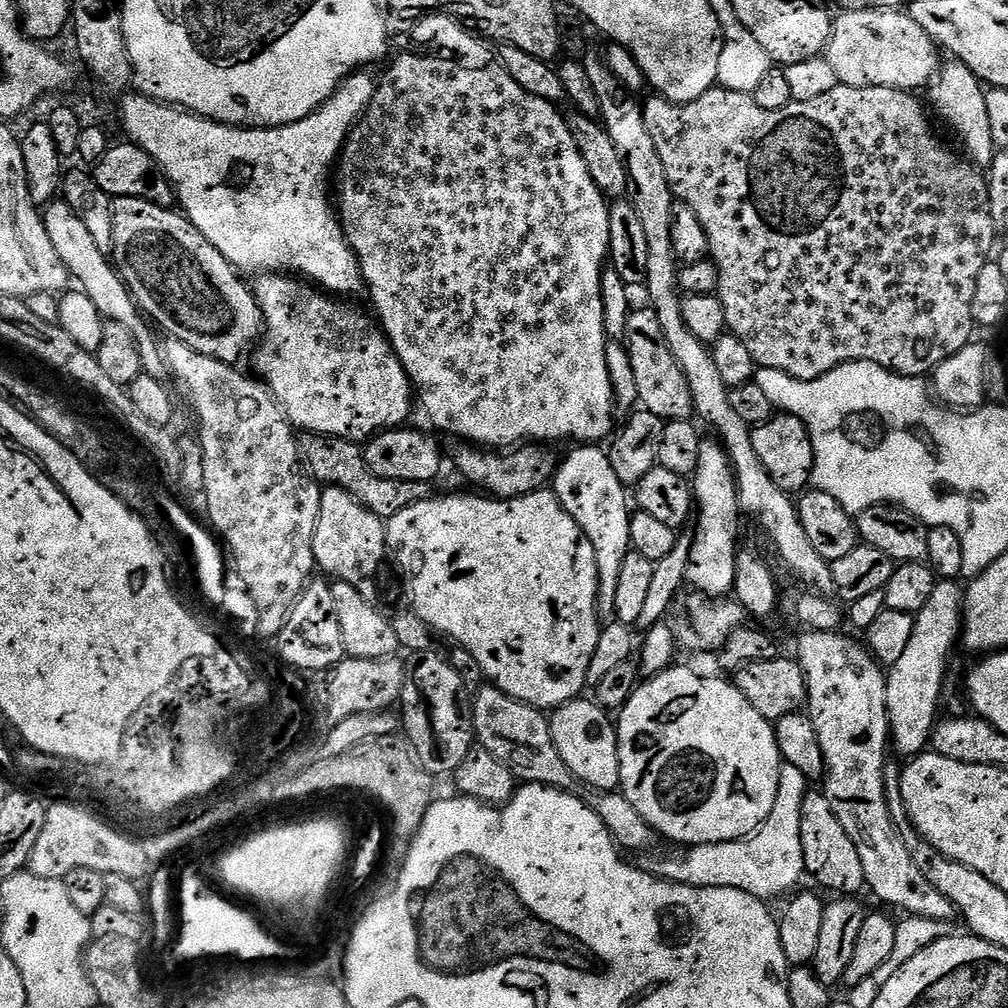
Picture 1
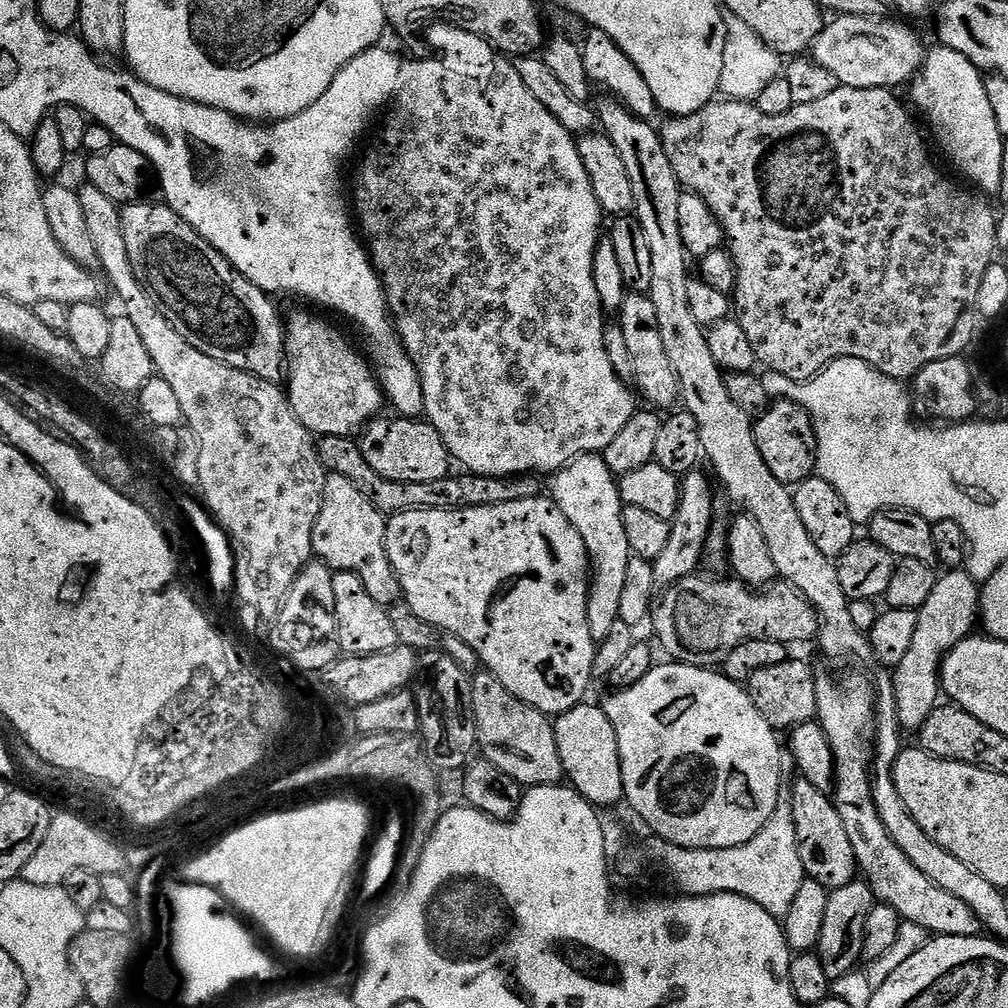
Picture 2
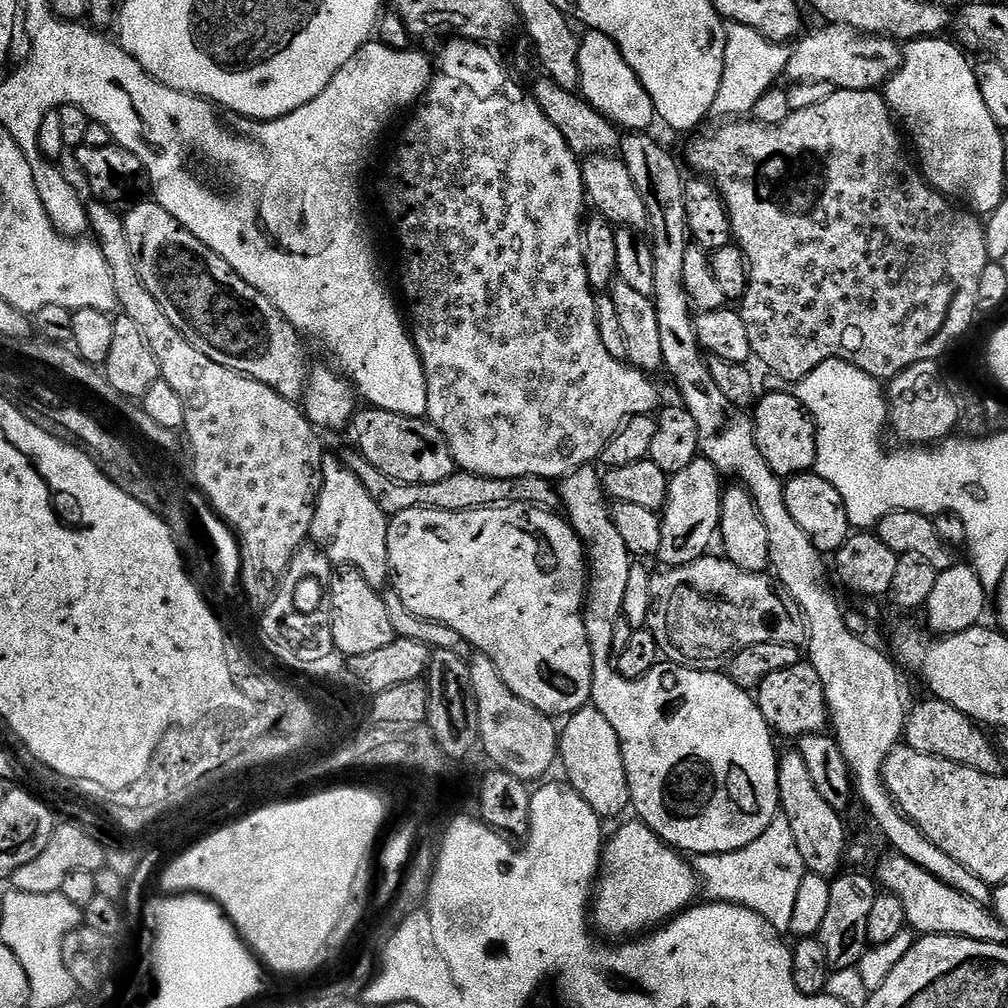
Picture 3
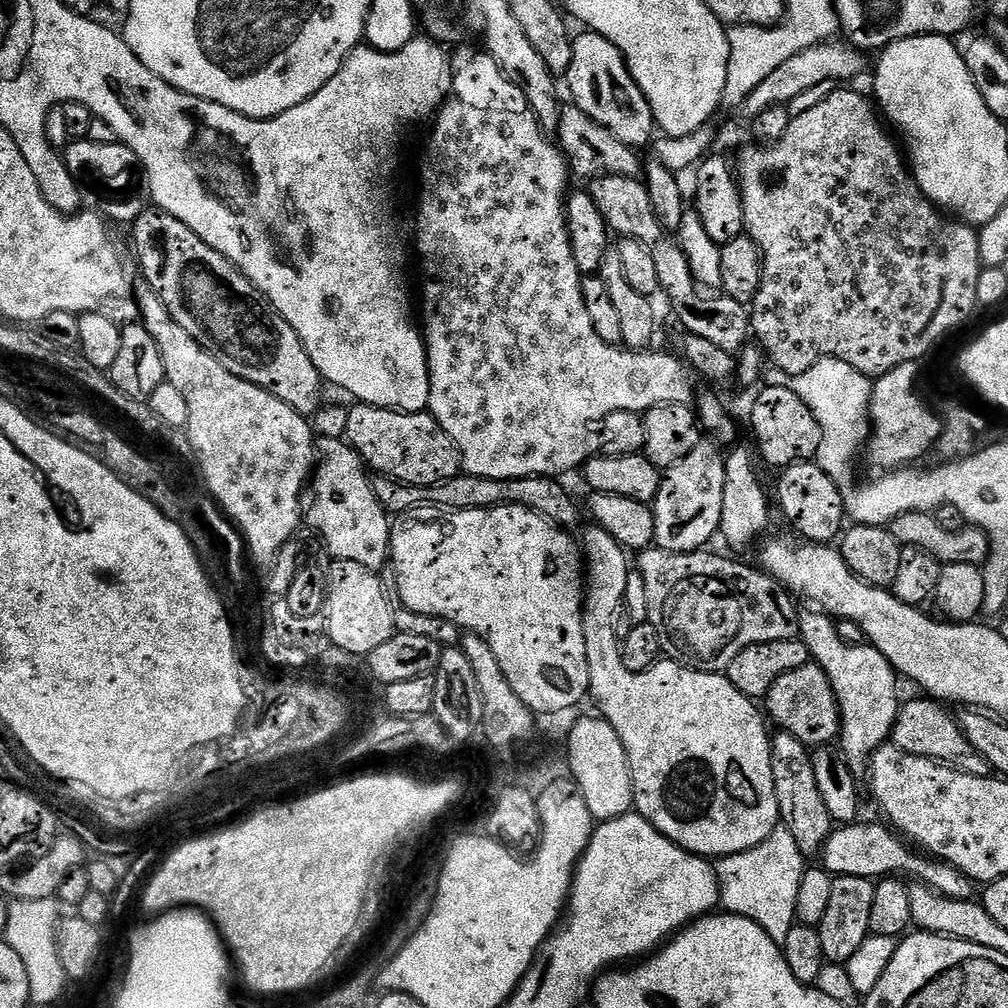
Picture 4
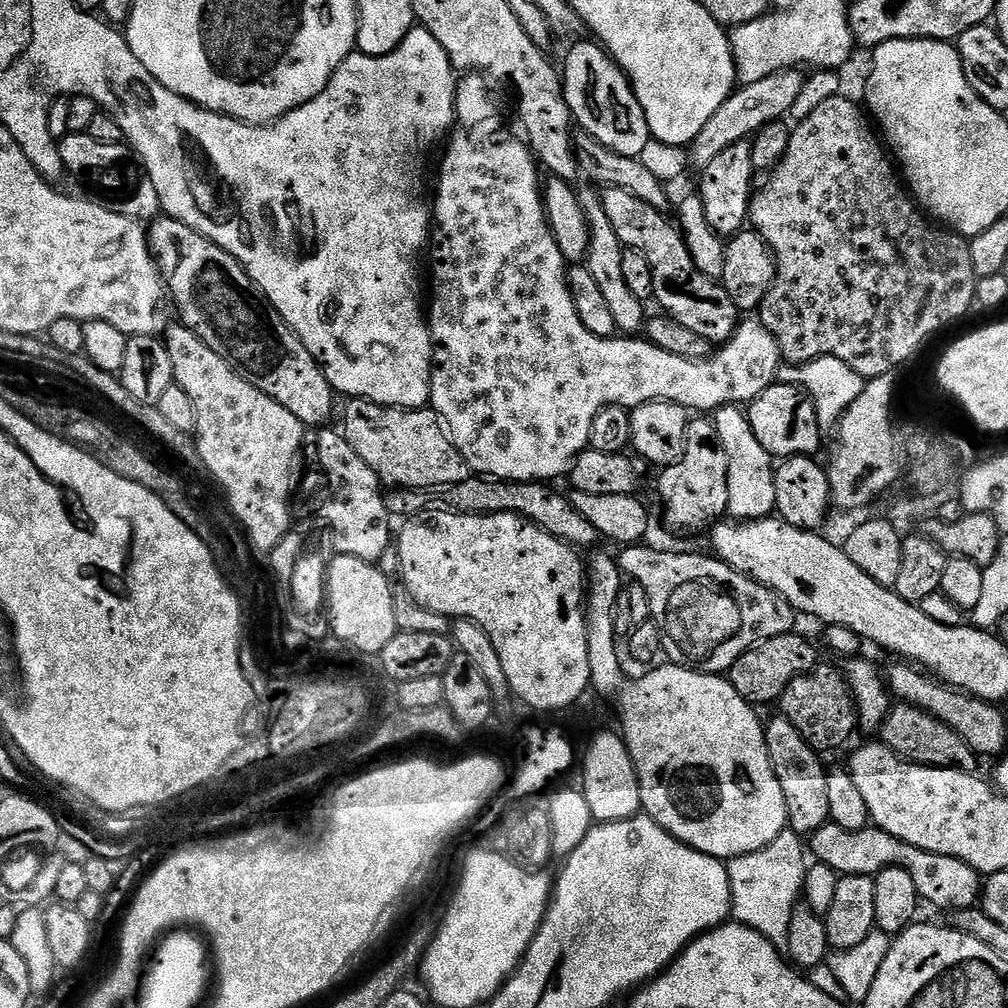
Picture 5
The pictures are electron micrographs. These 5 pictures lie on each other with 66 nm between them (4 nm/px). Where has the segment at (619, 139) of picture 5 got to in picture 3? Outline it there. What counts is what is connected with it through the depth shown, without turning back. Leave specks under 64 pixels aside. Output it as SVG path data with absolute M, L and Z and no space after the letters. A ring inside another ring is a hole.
M585 31L579 37L578 70L580 71L579 95L586 99L593 108L601 113L607 120L611 120L616 128L625 133L647 133L652 120L657 119L656 107L646 94L638 74L626 62L620 52L620 47L606 34Z

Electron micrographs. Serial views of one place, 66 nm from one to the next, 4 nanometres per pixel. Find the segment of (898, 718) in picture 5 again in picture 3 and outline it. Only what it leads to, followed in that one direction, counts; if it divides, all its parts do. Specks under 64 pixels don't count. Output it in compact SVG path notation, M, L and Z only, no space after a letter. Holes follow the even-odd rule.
M927 698L921 704L911 705L908 721L904 727L903 743L910 750L918 750L918 754L930 754L955 764L966 766L970 770L979 770L981 774L1005 775L1006 760L1002 757L997 741L987 736L976 721L971 720L962 710L954 710L950 702L942 702L935 698Z

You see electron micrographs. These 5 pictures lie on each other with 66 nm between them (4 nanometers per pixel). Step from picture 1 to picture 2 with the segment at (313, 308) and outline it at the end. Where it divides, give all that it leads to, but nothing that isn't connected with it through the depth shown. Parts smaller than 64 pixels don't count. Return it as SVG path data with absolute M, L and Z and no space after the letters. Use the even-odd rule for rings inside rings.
M292 312L286 316L284 355L288 401L298 422L313 436L355 437L383 413L380 411L384 404L386 408L384 390L369 357L365 353L364 357L352 345L351 338L327 320L327 315L312 312Z

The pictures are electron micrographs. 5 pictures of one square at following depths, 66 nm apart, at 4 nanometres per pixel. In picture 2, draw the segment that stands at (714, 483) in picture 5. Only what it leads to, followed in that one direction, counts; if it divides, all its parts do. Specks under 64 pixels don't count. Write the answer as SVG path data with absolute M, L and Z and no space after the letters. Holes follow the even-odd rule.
M703 470L687 472L686 475L680 477L680 501L678 502L678 514L674 514L670 530L670 542L666 542L666 550L662 550L662 554L658 554L658 558L652 561L652 569L654 570L654 582L657 589L667 590L673 588L678 582L682 582L682 578L697 575L696 568L705 559L704 547L708 541L708 532L712 528L714 513L712 513L712 484L708 481L709 473Z

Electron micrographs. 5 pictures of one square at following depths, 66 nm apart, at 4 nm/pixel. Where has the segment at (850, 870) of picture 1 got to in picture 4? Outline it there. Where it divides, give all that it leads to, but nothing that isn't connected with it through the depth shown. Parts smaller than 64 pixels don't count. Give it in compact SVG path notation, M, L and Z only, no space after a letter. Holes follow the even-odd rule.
M777 731L771 737L772 769L774 770L774 790L778 798L778 810L783 827L794 834L794 842L798 842L798 850L806 858L816 856L829 847L834 822L830 818L830 810L826 810L826 802L822 802L822 790L818 790L818 781L814 778L812 752L807 744L794 734Z

